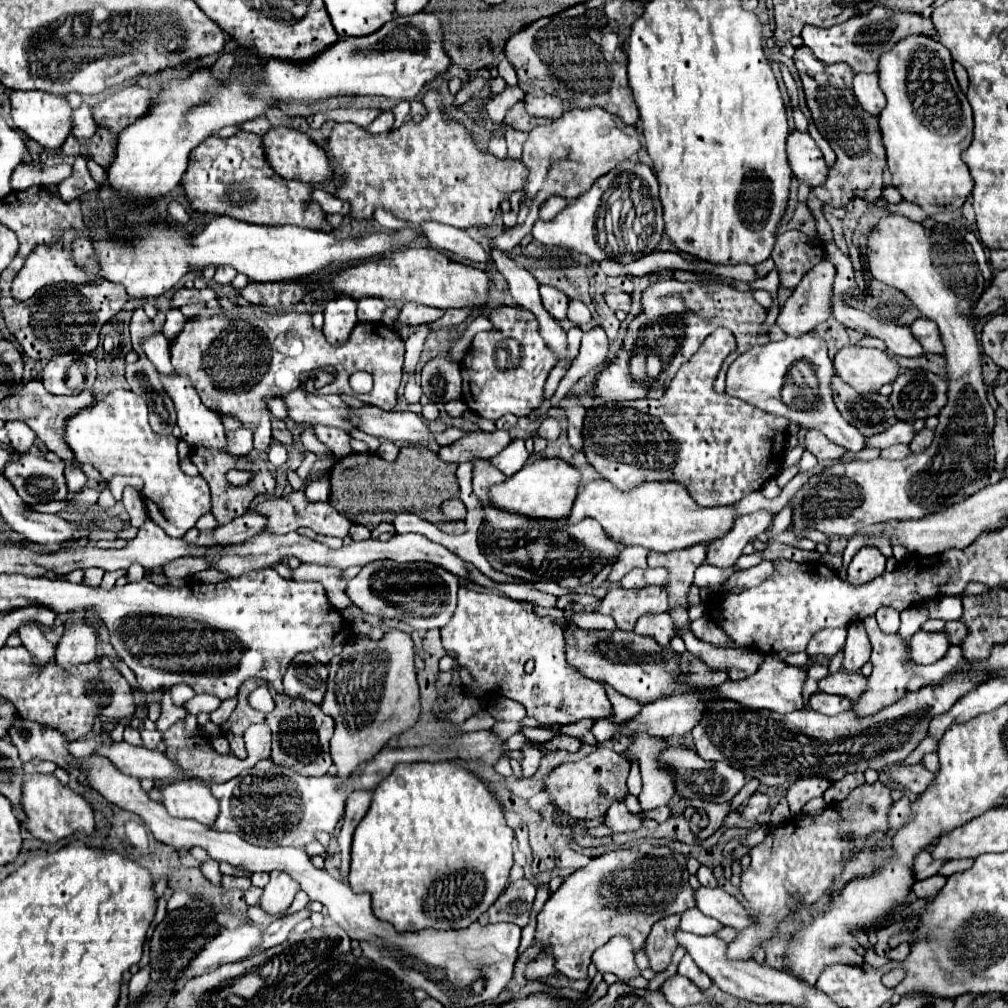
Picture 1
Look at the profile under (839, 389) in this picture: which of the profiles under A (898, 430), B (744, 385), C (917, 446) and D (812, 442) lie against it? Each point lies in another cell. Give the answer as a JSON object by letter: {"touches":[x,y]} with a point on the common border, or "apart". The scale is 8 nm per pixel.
{"A":{"touches":[882,432]},"B":{"touches":[839,412]},"C":"apart","D":"apart"}

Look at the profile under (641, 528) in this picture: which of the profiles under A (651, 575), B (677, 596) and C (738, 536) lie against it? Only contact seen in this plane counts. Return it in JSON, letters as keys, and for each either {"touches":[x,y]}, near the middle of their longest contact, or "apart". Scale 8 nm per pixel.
{"A":"apart","B":{"touches":[678,549]},"C":{"touches":[726,533]}}

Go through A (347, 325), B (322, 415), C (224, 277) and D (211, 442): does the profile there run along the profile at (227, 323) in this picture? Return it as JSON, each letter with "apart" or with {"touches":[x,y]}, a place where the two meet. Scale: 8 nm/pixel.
{"A":{"touches":[341,344]},"B":{"touches":[289,392]},"C":"apart","D":{"touches":[197,394]}}

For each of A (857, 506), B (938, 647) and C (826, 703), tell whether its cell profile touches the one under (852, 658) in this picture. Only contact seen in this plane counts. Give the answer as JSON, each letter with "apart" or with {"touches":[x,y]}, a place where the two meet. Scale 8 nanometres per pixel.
{"A":"apart","B":"apart","C":"apart"}

